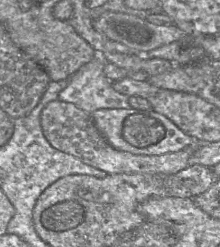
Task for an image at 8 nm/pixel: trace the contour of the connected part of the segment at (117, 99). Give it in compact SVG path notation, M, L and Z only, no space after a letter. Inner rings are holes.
M102 52L82 66L59 93L61 101L73 103L88 114L99 109L128 109L129 97L117 92L104 73L107 60Z

